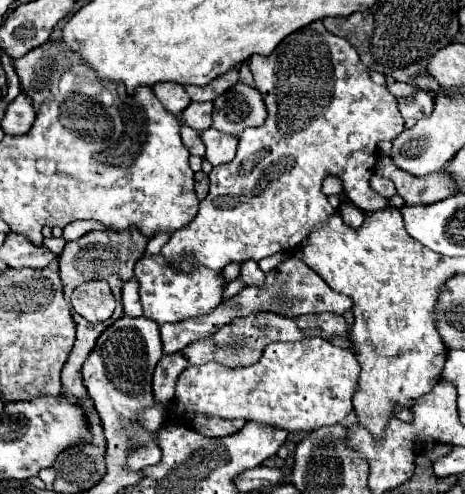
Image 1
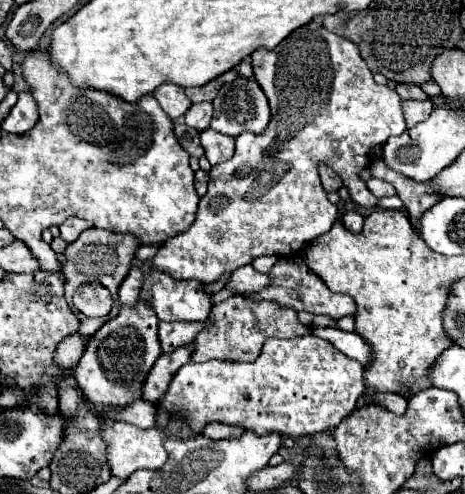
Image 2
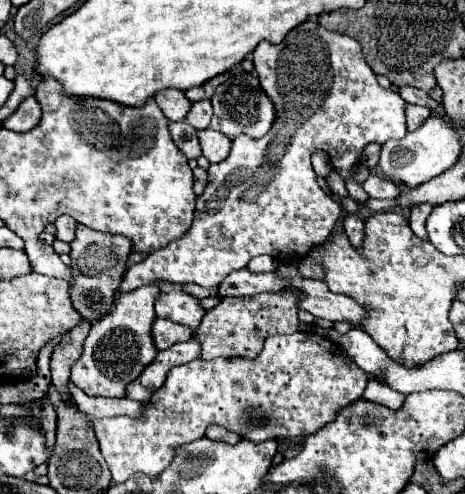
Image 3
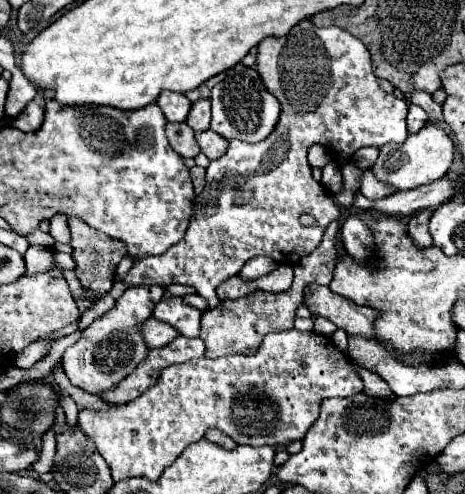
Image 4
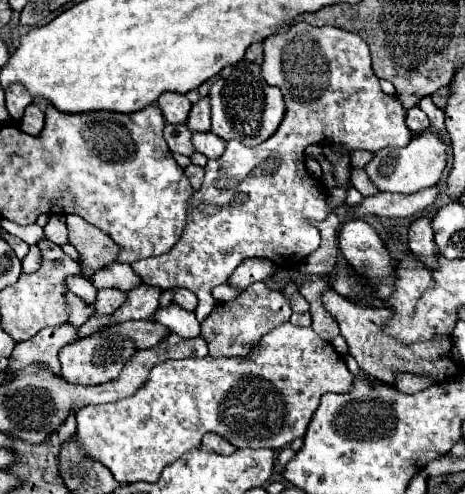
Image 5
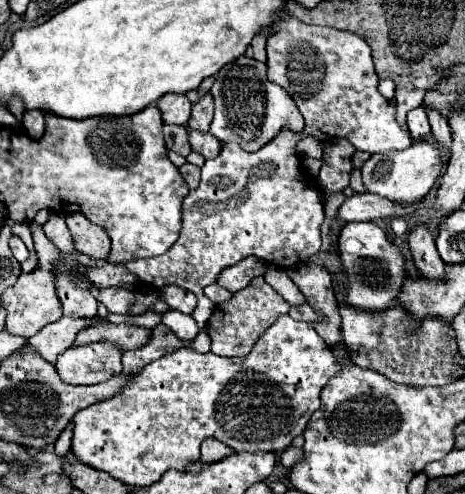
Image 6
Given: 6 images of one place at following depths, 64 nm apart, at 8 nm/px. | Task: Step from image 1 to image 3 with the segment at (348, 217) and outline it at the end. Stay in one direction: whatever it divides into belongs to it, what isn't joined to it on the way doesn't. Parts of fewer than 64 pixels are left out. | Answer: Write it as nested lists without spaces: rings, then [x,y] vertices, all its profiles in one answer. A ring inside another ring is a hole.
[[[346,216],[344,218],[344,232],[346,232],[346,236],[354,248],[362,248],[366,234],[364,234],[364,222],[358,216]]]

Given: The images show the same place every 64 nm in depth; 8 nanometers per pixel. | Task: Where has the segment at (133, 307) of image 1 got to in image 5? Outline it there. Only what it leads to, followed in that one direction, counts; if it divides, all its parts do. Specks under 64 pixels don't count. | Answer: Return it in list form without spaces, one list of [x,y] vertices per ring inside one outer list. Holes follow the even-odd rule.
[[[302,20],[294,22],[288,32],[268,36],[264,40],[264,62],[262,76],[268,84],[278,86],[288,102],[288,116],[280,124],[278,132],[270,136],[264,144],[256,148],[246,148],[238,140],[230,140],[220,158],[208,160],[204,166],[204,184],[192,196],[188,210],[186,228],[174,248],[162,256],[146,258],[134,262],[134,272],[144,284],[168,290],[170,286],[188,288],[198,296],[196,318],[202,322],[204,316],[212,312],[216,300],[210,290],[224,284],[234,268],[246,258],[266,258],[282,270],[292,270],[302,264],[302,260],[320,246],[320,232],[314,224],[328,216],[326,188],[320,180],[310,178],[306,166],[300,168],[304,160],[304,148],[312,142],[338,142],[348,150],[356,148],[386,148],[386,146],[406,146],[412,140],[412,132],[404,124],[404,110],[396,96],[386,96],[380,90],[378,78],[370,64],[368,44],[354,32],[336,26],[310,26]]]

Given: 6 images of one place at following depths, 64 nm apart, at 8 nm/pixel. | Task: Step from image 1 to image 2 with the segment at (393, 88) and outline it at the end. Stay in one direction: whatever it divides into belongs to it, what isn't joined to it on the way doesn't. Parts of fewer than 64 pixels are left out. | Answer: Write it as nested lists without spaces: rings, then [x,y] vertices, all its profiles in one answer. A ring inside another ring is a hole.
[[[398,84],[396,92],[400,94],[402,100],[422,100],[422,102],[428,100],[428,96],[422,92],[422,88],[412,86],[412,84]]]

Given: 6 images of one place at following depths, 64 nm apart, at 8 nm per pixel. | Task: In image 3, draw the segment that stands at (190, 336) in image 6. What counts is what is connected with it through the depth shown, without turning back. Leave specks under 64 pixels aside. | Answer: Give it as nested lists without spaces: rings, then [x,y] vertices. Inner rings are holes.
[[[160,282],[160,296],[156,300],[156,316],[168,318],[176,324],[182,324],[190,328],[192,332],[198,330],[200,320],[204,316],[204,310],[200,308],[198,300],[186,292],[182,292],[180,284]]]

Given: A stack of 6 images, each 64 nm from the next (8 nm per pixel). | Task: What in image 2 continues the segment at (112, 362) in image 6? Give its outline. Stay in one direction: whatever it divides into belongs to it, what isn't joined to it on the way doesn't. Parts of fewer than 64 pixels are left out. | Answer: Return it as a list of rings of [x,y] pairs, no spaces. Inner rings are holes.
[[[138,296],[134,306],[128,308],[128,304],[122,304],[118,316],[104,322],[96,334],[90,336],[92,340],[88,340],[84,356],[72,374],[84,396],[104,412],[106,422],[110,422],[106,416],[108,406],[120,408],[140,398],[140,384],[144,382],[148,368],[152,368],[156,358],[162,354],[160,342],[156,340],[156,324],[156,312],[142,300],[142,296]]]

